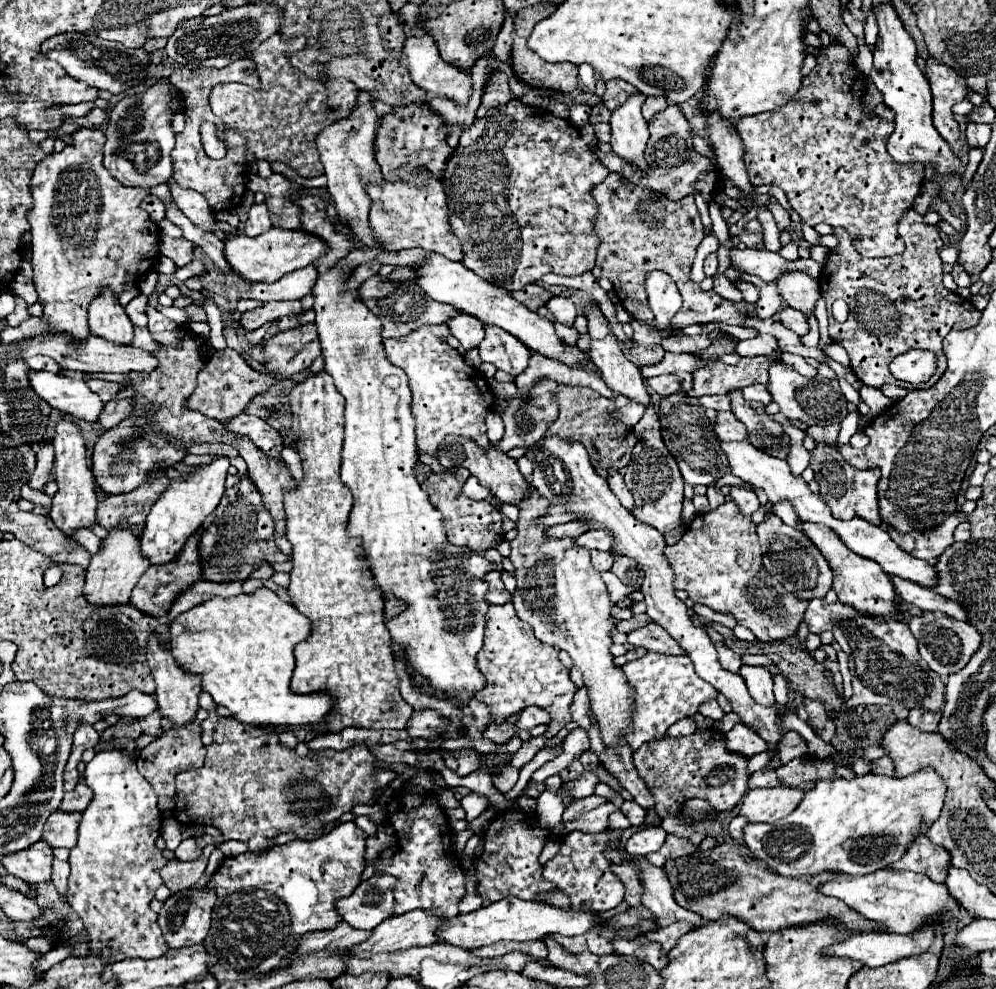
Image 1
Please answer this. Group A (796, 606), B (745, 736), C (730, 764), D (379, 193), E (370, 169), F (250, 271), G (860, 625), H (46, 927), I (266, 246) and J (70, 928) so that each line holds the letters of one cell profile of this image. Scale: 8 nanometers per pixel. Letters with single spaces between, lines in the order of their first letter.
A
B
C
D
E
F I
G
H J

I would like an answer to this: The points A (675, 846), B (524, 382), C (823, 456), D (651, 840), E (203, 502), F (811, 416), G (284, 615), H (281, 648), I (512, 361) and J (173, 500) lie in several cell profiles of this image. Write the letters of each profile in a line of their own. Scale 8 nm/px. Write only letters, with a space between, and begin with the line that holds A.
A
B
C
D
E J
F
G H
I

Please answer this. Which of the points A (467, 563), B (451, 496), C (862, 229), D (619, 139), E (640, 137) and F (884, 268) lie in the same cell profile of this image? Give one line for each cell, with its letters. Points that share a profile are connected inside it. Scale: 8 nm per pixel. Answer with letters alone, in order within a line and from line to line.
A
B
C
D E
F

